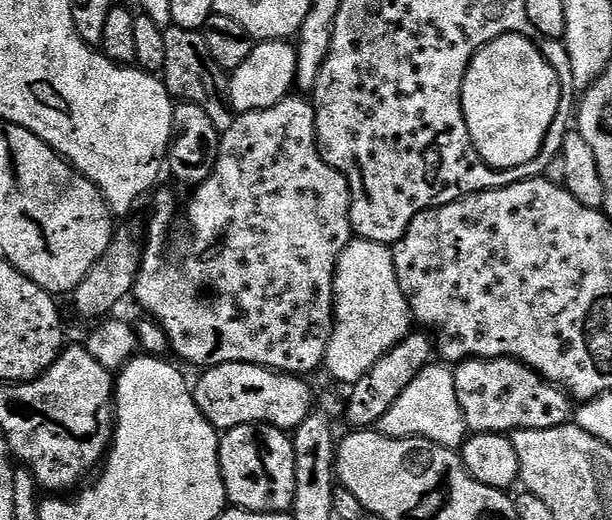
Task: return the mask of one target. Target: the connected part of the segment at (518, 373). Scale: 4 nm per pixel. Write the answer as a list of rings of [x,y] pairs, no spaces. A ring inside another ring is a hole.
[[[468,358],[465,362],[456,363],[455,396],[459,396],[459,408],[463,408],[465,429],[473,434],[512,435],[515,430],[542,430],[559,428],[574,417],[575,402],[565,393],[562,387],[548,382],[542,374],[524,366],[513,358]]]

